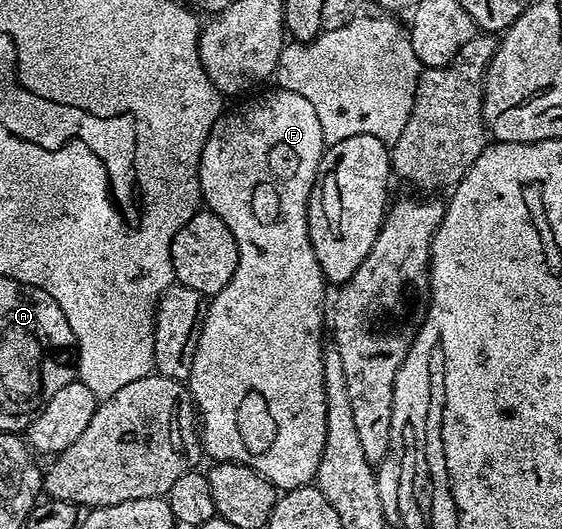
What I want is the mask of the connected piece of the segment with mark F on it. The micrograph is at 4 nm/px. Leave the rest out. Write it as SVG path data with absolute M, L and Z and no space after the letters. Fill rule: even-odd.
M273 89L270 95L248 99L244 100L246 103L242 107L237 107L234 111L226 110L221 118L215 121L207 137L207 145L203 145L199 161L199 181L204 206L215 212L223 221L223 225L227 225L227 229L231 229L231 237L235 237L235 245L239 249L239 261L231 281L220 293L212 296L208 304L203 329L199 333L199 345L195 349L195 361L191 361L187 386L193 395L193 405L199 416L199 434L204 454L208 458L210 455L210 460L218 463L247 465L263 477L267 477L267 481L271 481L274 487L286 492L312 484L316 480L319 461L323 457L323 441L327 441L327 393L323 383L323 342L321 343L321 330L324 327L326 330L327 327L327 280L319 269L319 261L315 257L315 249L309 236L309 198L327 144L323 137L323 129L319 125L319 116L306 99L299 97L299 93Z

